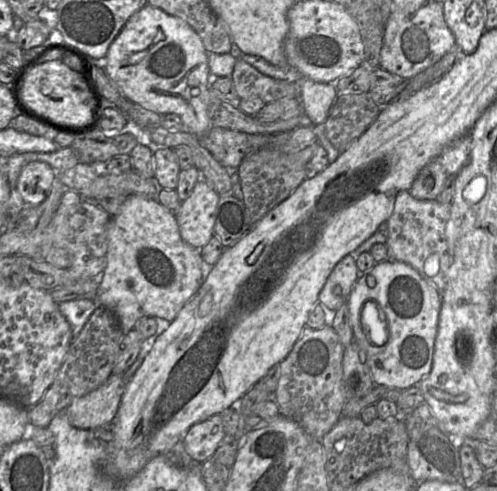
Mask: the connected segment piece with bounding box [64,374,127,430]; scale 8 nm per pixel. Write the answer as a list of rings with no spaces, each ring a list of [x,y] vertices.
[[[112,374],[97,389],[73,399],[64,411],[68,422],[75,428],[85,430],[111,424],[117,414],[126,383],[123,375]]]

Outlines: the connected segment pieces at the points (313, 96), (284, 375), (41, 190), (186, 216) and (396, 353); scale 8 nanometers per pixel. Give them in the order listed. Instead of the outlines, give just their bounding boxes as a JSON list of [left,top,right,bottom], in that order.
[[298,75,338,125],[274,324,346,440],[17,161,56,206],[175,171,220,250],[347,260,441,391]]

